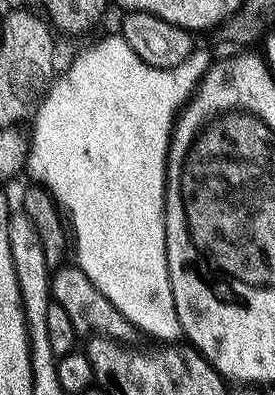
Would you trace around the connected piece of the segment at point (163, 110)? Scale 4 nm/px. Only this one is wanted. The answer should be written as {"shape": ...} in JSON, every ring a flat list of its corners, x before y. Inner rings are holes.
{"shape":[[120,35,101,37,94,45,87,46,66,67,65,74,62,77,60,74,54,80,49,87,49,92,45,94,44,99,37,107,36,113,31,118,33,137,31,133,27,173,33,176,32,180,36,184,49,190,54,202,58,206,61,204,62,211,69,216,71,249,72,252,77,252,77,258,75,258,77,268,87,275,87,279,91,279,91,283,95,283,95,287,100,293,107,295,107,299,111,299,111,303,115,303,115,307,119,307,119,311,133,326,140,332,142,329,143,332,158,337,161,340,158,342,161,343,177,343,183,337,179,315,175,311,175,299,169,282,167,251,165,250,165,161,169,157,169,139,173,122,185,102,193,96,193,90,201,84,201,78,208,71,210,64,211,56,209,57,208,51,197,47,194,48,191,56,183,64,177,65,173,69,156,69,147,63,143,63,143,59,139,59,139,55,135,55,135,51,127,43,127,39,123,39]]}

